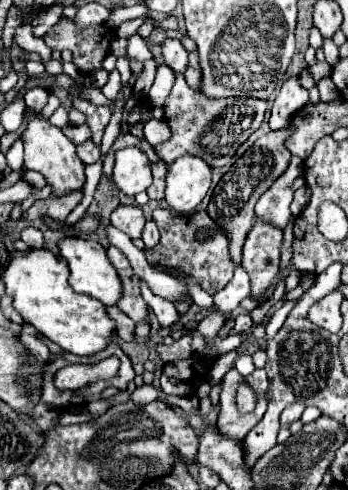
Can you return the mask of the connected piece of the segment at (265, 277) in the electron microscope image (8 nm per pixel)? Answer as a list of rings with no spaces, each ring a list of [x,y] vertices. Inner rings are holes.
[[[255,223],[245,247],[241,265],[251,277],[251,293],[261,295],[267,291],[271,279],[279,271],[279,247],[283,241],[283,231],[267,227],[267,223]]]

